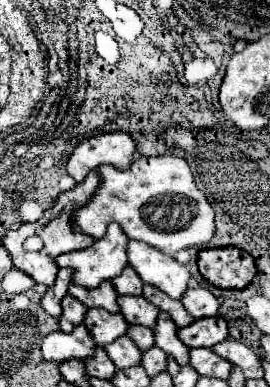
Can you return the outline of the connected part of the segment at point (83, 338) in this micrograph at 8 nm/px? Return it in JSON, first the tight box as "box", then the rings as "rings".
{"box":[43,325,97,363],"rings":[[[77,325],[73,333],[55,331],[43,339],[43,357],[47,361],[63,363],[67,359],[89,359],[95,355],[97,343],[85,325]]]}

